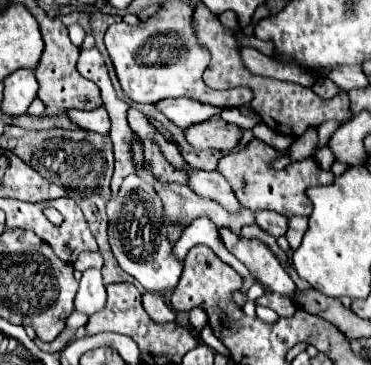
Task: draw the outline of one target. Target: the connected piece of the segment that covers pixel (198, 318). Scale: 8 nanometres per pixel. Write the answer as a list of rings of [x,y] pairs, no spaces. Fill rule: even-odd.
[[[192,308],[190,310],[190,324],[196,328],[196,332],[200,332],[202,330],[202,326],[206,324],[206,314],[204,314],[204,310],[202,308]]]

